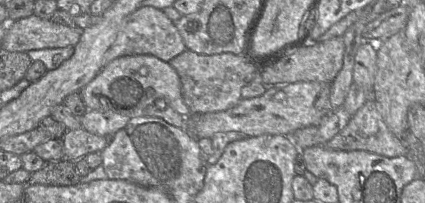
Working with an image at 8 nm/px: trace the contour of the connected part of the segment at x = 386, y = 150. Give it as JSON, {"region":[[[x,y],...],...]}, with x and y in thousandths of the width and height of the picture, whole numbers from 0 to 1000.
{"region":[[[864,488],[816,616],[767,700],[765,724],[864,744],[911,778],[962,768],[960,719],[913,635],[880,488]]]}

